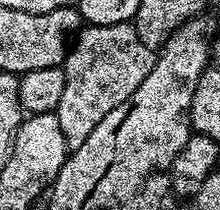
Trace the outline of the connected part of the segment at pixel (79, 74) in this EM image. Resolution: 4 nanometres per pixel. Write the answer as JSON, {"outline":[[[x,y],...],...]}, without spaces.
{"outline":[[[128,22],[110,26],[86,25],[76,35],[65,55],[63,96],[55,111],[63,140],[70,151],[79,148],[99,120],[111,112],[111,108],[119,108],[119,104],[147,80],[147,72],[151,72],[154,61],[155,52],[139,40],[135,28]]]}

